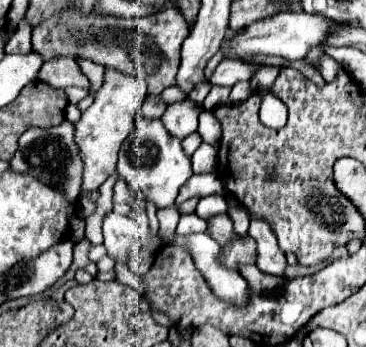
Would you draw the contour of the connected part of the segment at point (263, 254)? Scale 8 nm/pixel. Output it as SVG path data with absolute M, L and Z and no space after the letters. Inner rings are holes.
M252 215L248 233L258 241L256 267L264 273L270 273L270 275L284 275L284 271L288 267L286 255L280 251L270 225L266 221L262 223L262 221L254 219L254 215Z

